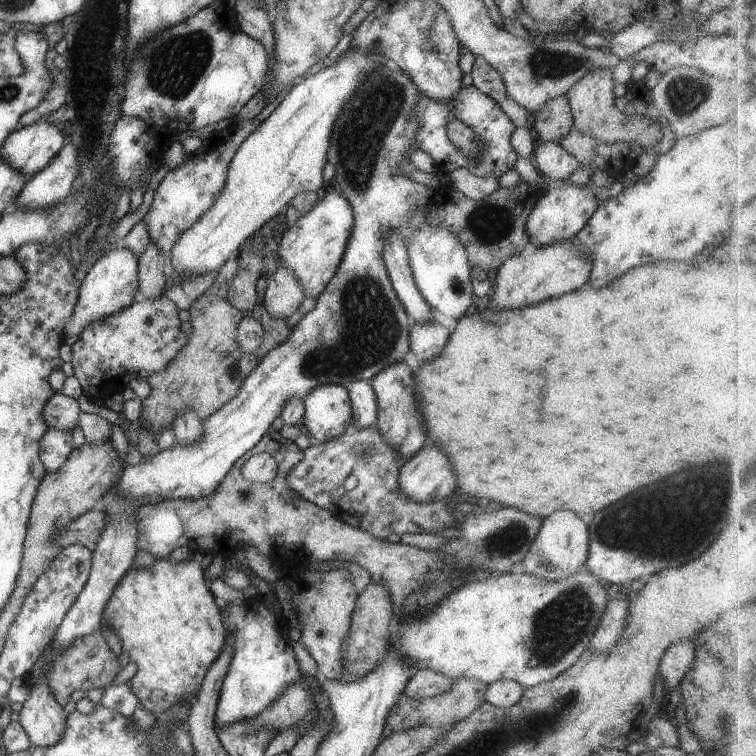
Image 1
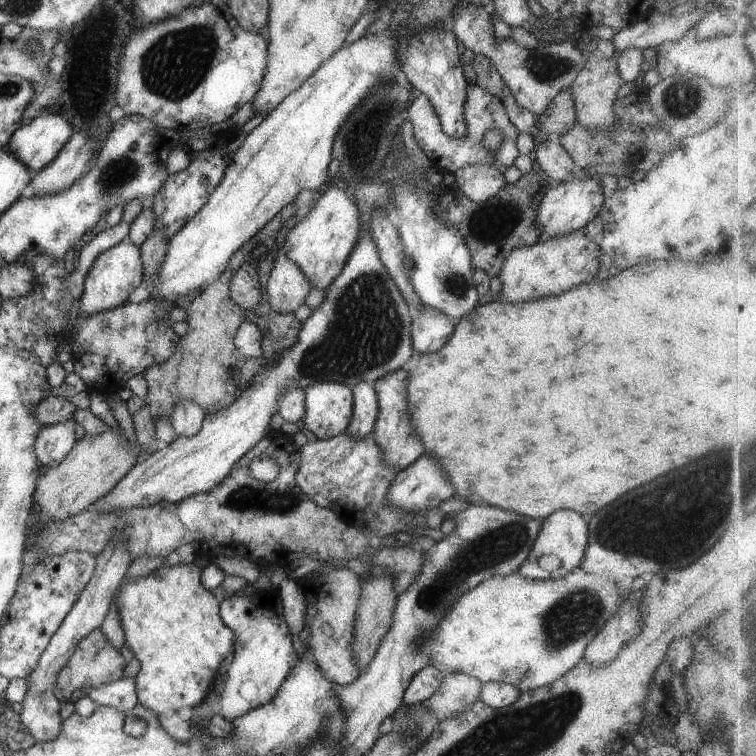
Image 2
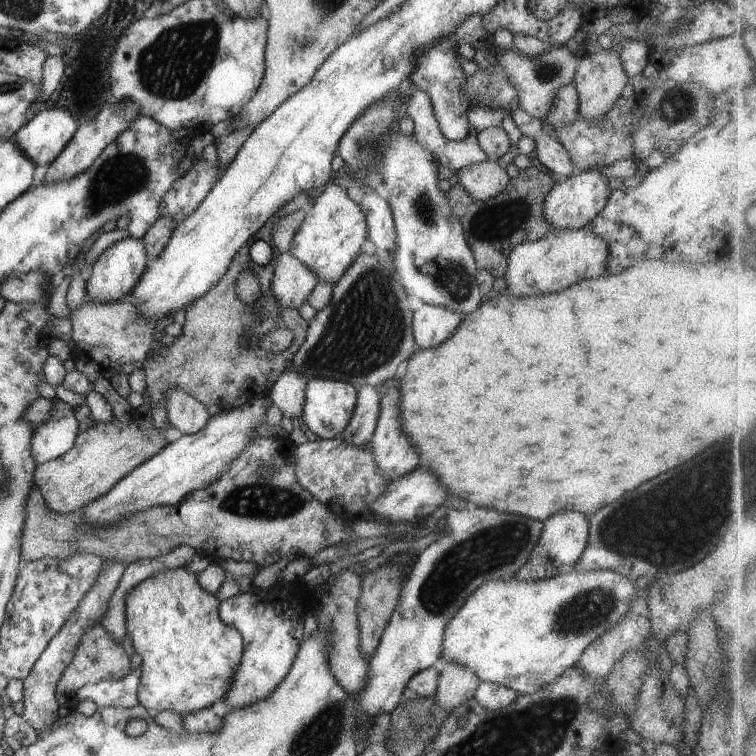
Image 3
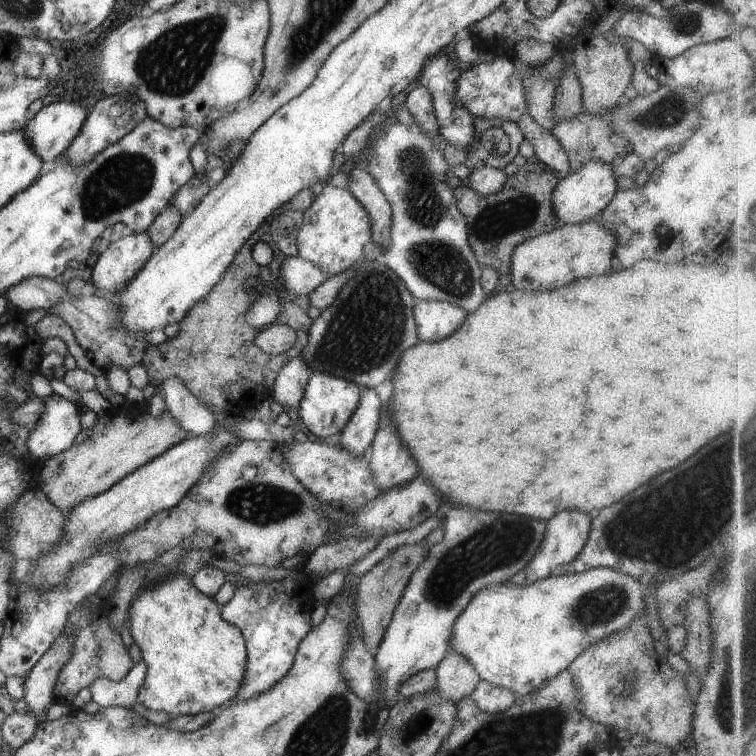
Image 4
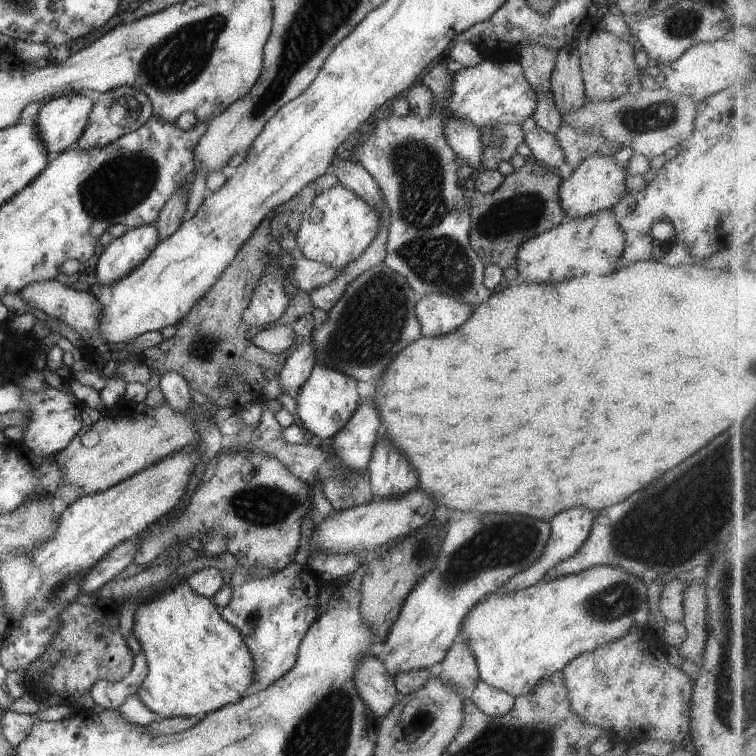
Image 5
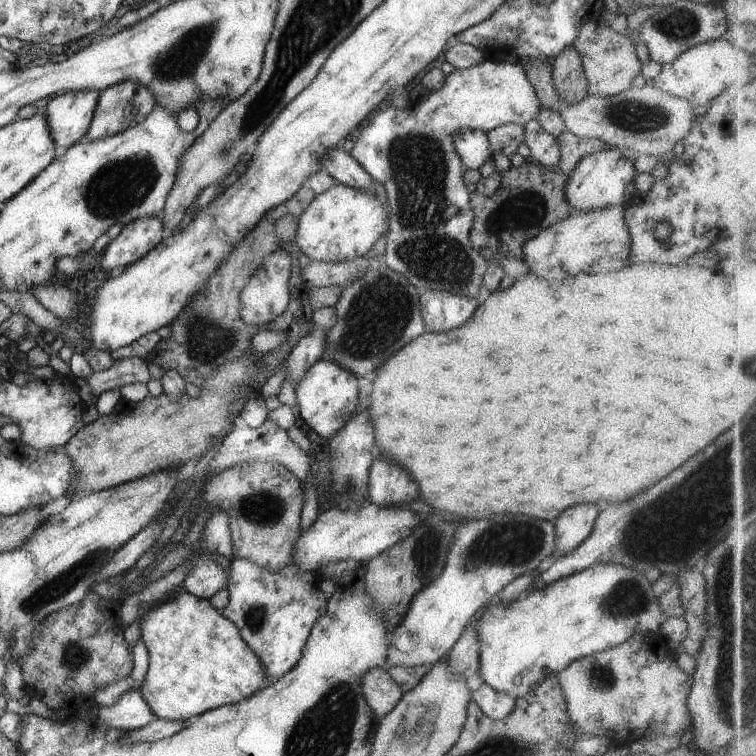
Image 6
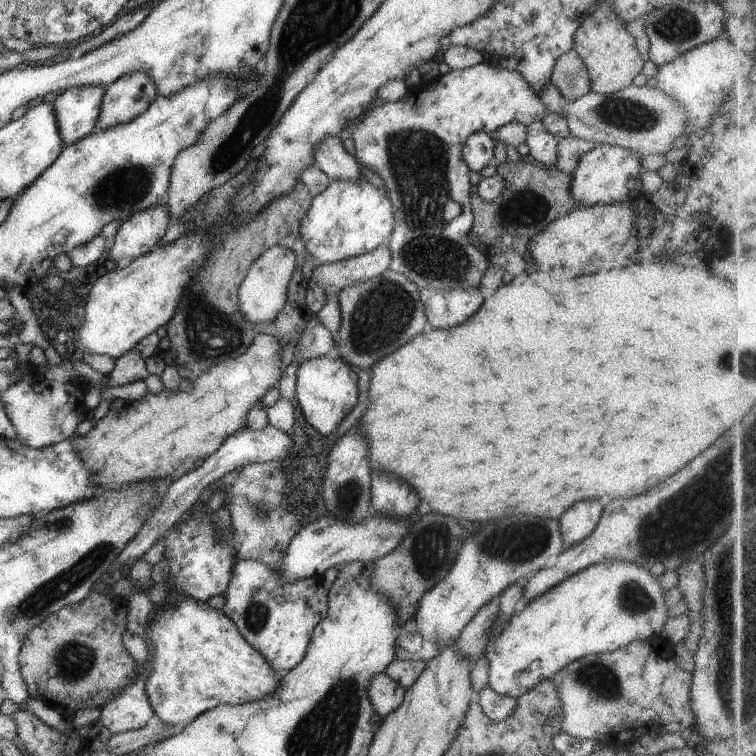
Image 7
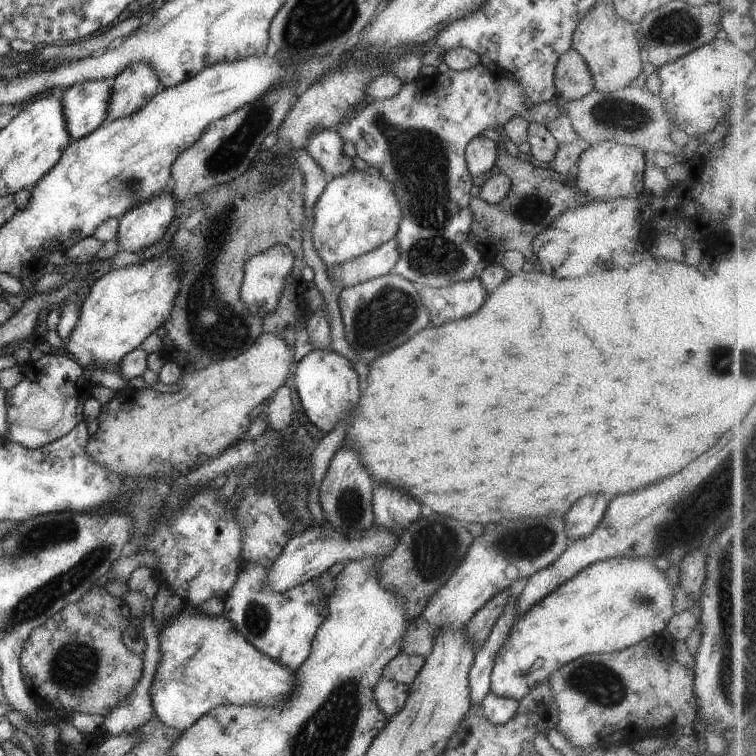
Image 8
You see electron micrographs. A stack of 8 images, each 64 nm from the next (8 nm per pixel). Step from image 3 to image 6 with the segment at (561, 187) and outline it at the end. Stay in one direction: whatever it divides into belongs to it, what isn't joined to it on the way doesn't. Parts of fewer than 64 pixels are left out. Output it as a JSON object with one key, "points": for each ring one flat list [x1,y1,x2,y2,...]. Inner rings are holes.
{"points":[[617,147,585,156,567,177,564,194,566,202,576,211,593,211,607,206,625,206,636,194,633,161,624,158]]}

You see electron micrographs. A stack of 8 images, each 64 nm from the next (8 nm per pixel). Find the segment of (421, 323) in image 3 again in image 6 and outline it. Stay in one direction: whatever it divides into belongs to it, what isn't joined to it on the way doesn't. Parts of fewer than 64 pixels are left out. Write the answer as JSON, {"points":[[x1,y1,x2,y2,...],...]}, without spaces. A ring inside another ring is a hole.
{"points":[[424,291,419,303,426,332,458,328,478,308,476,299,446,291]]}

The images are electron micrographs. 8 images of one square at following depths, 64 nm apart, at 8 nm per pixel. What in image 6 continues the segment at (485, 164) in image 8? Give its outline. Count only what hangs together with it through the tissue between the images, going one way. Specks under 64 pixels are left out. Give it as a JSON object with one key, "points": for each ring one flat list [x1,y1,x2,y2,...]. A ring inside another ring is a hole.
{"points":[[466,129,458,132,453,136,453,145,467,169,478,170,492,159,492,146,487,139,487,133,481,130]]}

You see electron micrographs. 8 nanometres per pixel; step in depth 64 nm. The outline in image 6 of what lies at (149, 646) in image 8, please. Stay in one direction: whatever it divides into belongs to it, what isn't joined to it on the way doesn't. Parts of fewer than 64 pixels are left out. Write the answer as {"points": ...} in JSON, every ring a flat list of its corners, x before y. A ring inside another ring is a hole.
{"points":[[137,689,136,691,125,692,118,702,111,707,98,707,97,716,99,719,116,728,121,728,124,732,139,728,144,728,154,720,154,713,144,700,142,693]]}

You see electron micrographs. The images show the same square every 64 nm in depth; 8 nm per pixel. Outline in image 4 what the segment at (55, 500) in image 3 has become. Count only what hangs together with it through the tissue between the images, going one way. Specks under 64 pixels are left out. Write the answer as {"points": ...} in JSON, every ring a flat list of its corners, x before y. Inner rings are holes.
{"points":[[167,410,158,418,150,413,138,418,106,415,98,418,92,428,82,429,68,450,42,461,35,483,50,503,68,514,83,500,105,493,119,480,189,436]]}

